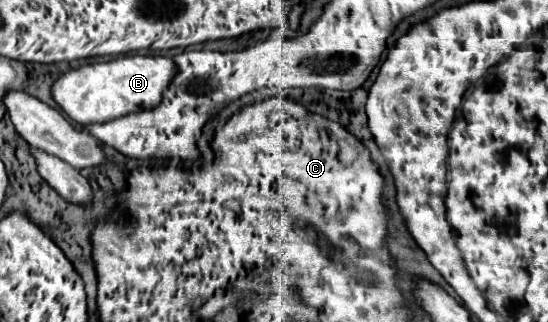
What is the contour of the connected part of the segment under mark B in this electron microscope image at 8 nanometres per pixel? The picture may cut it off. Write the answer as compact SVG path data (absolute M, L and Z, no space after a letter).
M118 56L108 62L84 64L58 76L52 84L52 98L66 116L82 126L92 122L108 122L136 112L138 108L158 106L172 74L176 74L176 66L166 56Z

